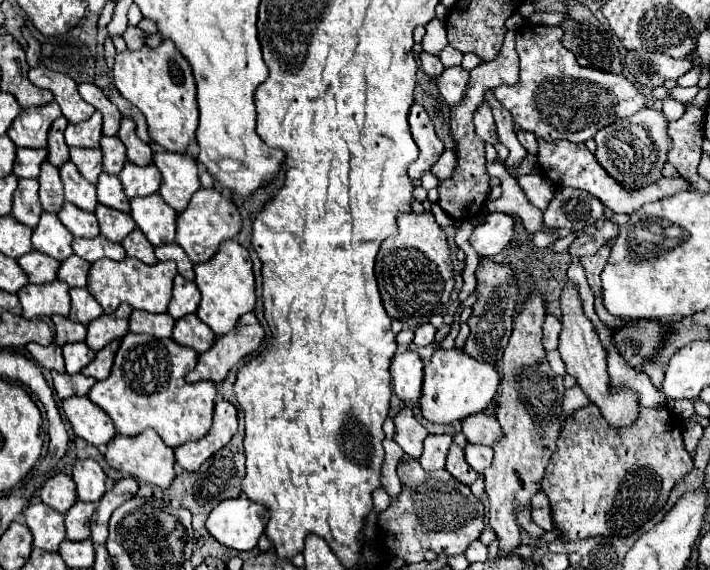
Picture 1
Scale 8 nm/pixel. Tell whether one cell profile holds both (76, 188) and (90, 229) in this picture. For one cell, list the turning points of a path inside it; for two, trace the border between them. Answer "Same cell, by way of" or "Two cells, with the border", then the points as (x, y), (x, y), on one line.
Two cells, with the border (64, 201), (74, 204), (76, 207), (81, 208), (81, 210), (86, 210), (87, 212), (94, 212)

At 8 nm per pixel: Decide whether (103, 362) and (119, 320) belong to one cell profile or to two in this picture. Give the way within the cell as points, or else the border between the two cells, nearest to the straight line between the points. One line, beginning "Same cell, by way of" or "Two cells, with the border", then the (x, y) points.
Two cells, with the border (96, 353), (99, 350), (102, 350), (105, 346), (107, 346), (109, 342), (112, 342), (116, 339), (121, 339)

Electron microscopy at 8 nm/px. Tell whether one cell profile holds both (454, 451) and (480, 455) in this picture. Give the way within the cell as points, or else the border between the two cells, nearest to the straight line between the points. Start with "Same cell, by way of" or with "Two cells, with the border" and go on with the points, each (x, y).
Two cells, with the border (464, 448), (464, 455), (467, 464), (469, 464), (469, 466), (471, 466), (473, 470), (476, 470), (481, 475)

